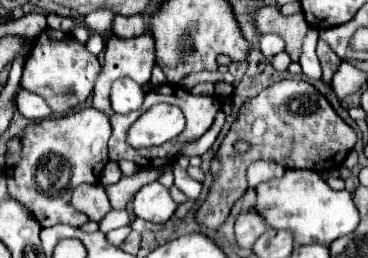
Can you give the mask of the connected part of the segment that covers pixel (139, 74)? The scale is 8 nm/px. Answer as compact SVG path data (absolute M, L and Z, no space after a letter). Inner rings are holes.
M151 35L119 39L111 37L105 49L105 65L97 77L93 91L93 107L109 113L109 87L119 77L129 77L139 85L149 83L155 63L155 47Z

